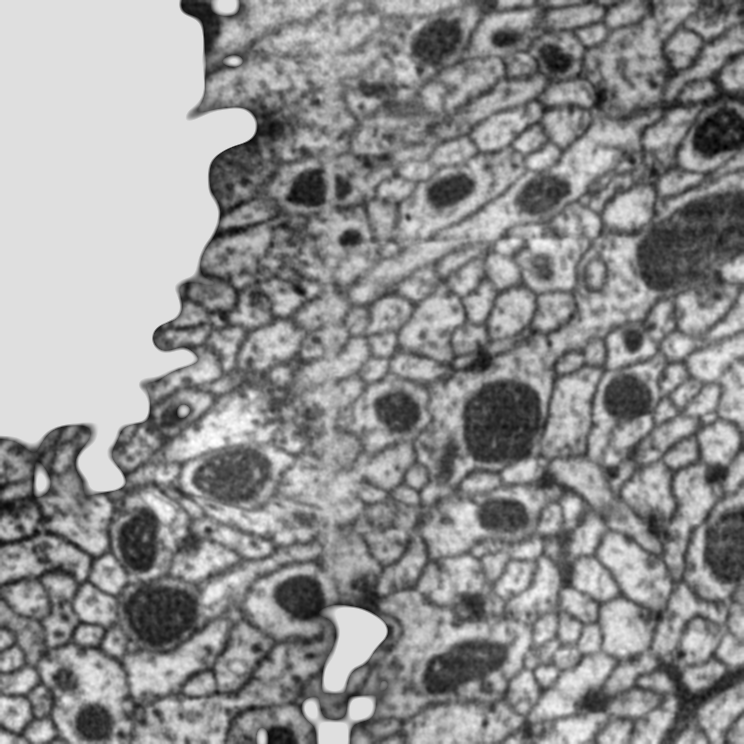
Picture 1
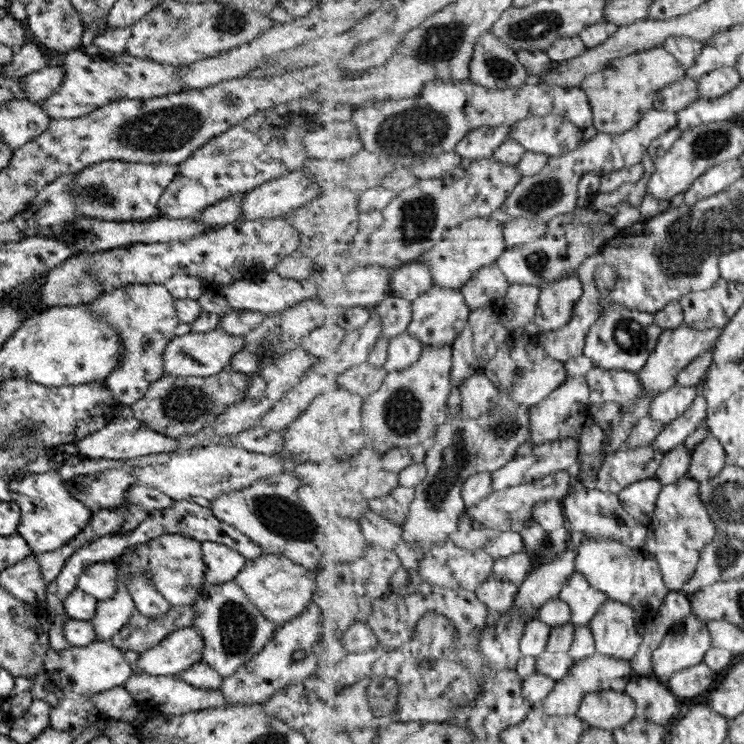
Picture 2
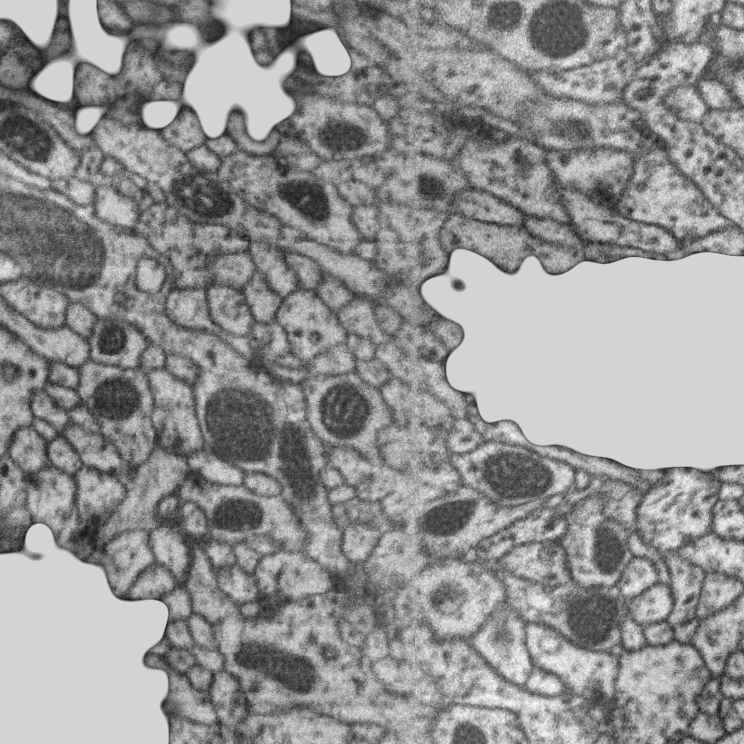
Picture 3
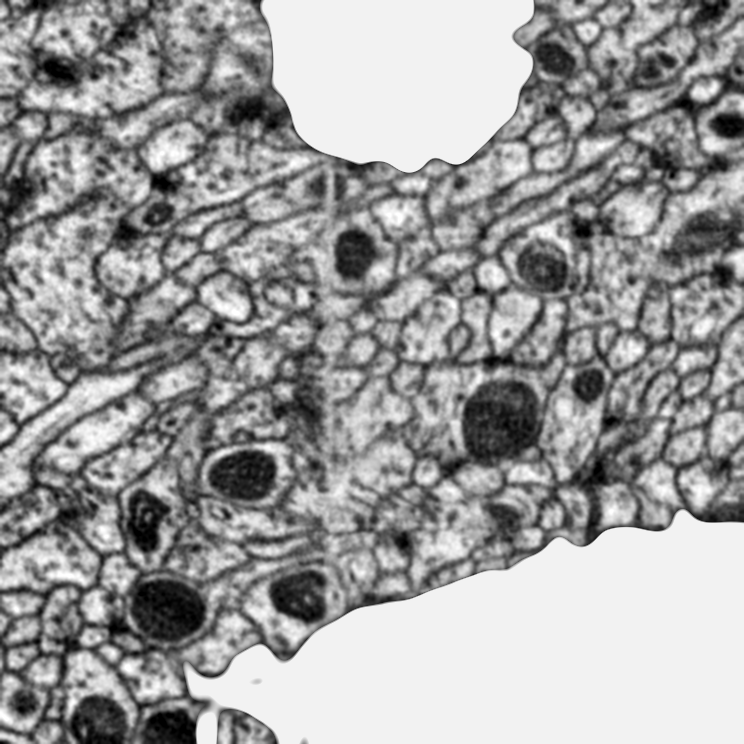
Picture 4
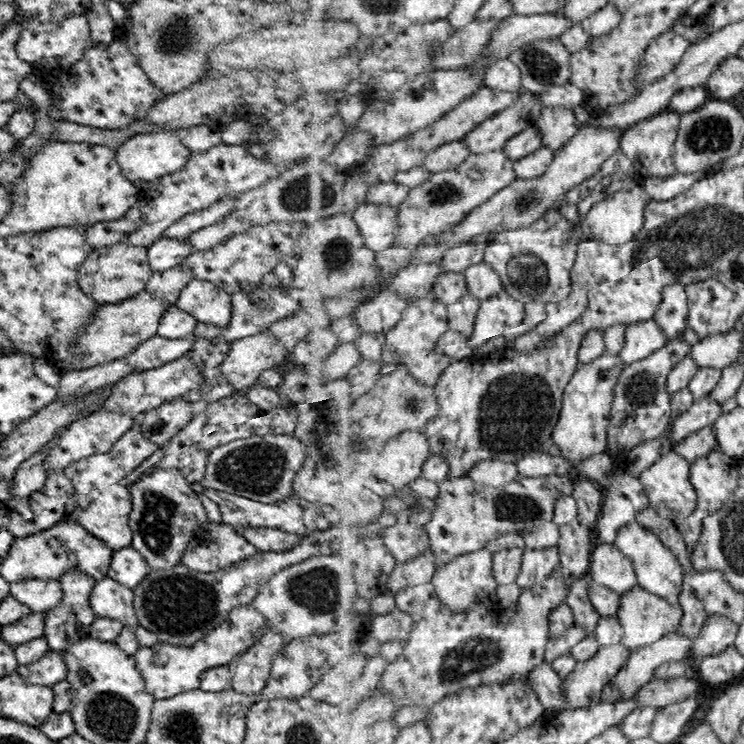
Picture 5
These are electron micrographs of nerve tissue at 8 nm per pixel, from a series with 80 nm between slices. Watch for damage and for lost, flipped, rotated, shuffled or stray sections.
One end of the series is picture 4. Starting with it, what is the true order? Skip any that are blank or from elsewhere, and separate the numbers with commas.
4, 5, 1, 3, 2

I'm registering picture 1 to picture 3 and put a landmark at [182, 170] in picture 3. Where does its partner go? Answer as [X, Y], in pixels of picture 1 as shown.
[561, 170]

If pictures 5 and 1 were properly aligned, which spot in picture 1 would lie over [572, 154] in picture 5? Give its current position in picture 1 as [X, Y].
[586, 147]

